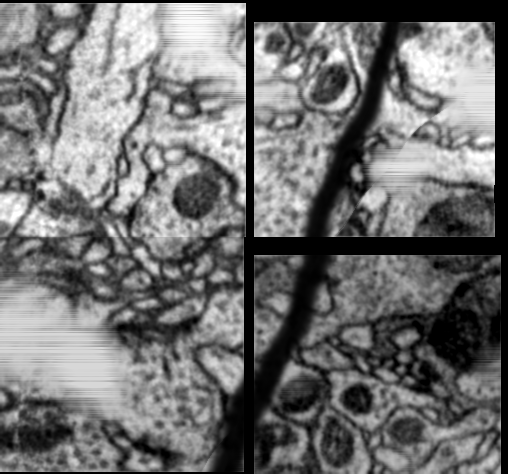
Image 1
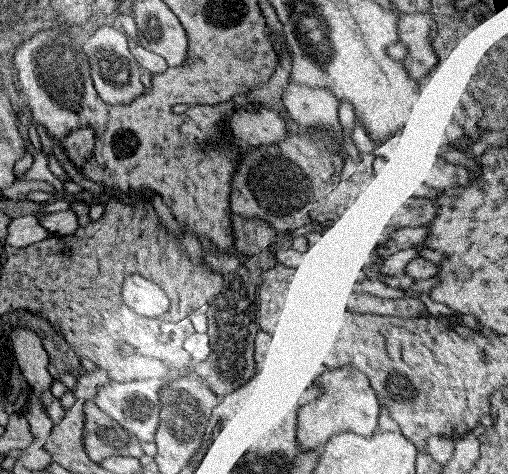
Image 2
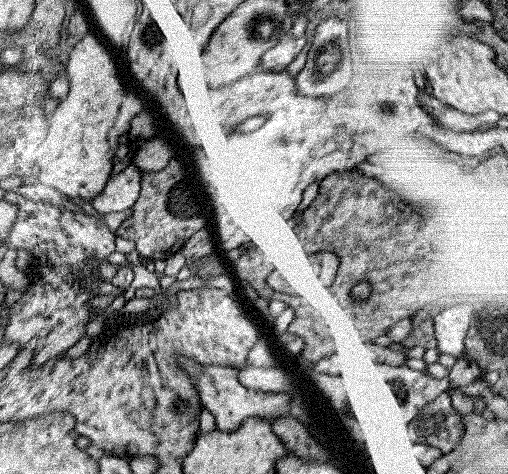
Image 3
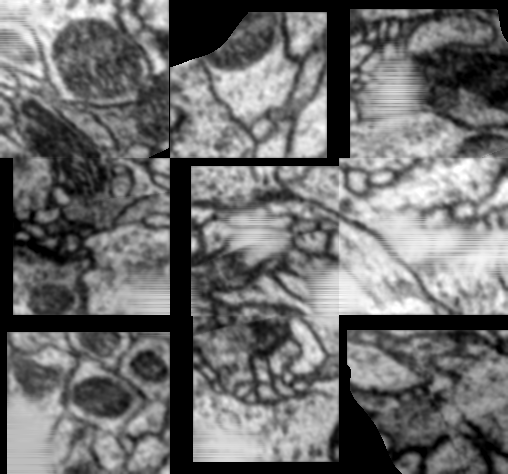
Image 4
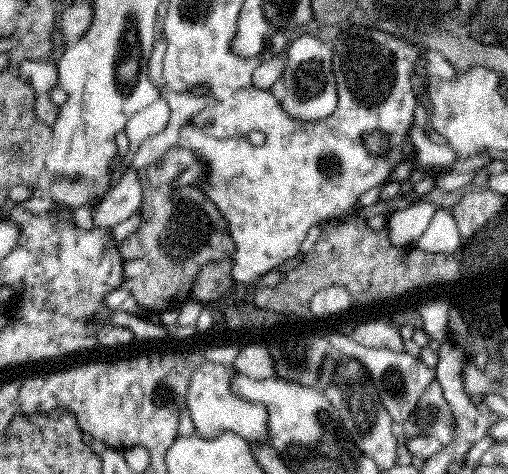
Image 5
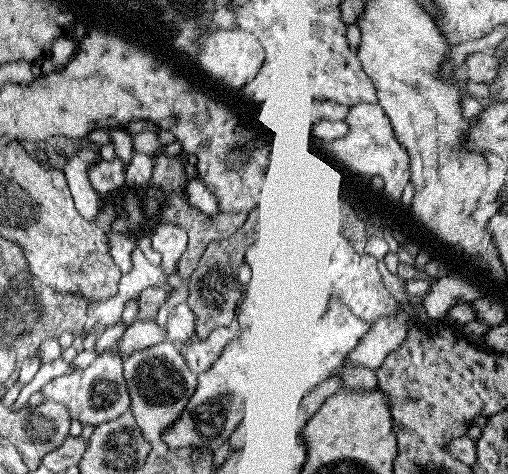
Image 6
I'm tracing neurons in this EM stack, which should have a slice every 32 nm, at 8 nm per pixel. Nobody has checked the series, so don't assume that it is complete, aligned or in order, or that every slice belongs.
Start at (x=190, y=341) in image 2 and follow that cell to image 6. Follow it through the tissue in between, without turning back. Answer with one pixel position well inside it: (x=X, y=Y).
(x=181, y=324)

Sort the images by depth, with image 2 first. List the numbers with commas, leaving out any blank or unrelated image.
2, 5, 3, 1, 4, 6

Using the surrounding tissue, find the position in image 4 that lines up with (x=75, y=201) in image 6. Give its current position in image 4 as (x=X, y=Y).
(x=308, y=328)

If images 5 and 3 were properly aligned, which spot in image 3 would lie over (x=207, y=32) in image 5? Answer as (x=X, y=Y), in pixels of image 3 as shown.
(x=163, y=63)

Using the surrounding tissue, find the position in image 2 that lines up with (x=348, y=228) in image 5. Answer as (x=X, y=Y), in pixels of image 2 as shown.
(x=122, y=207)

